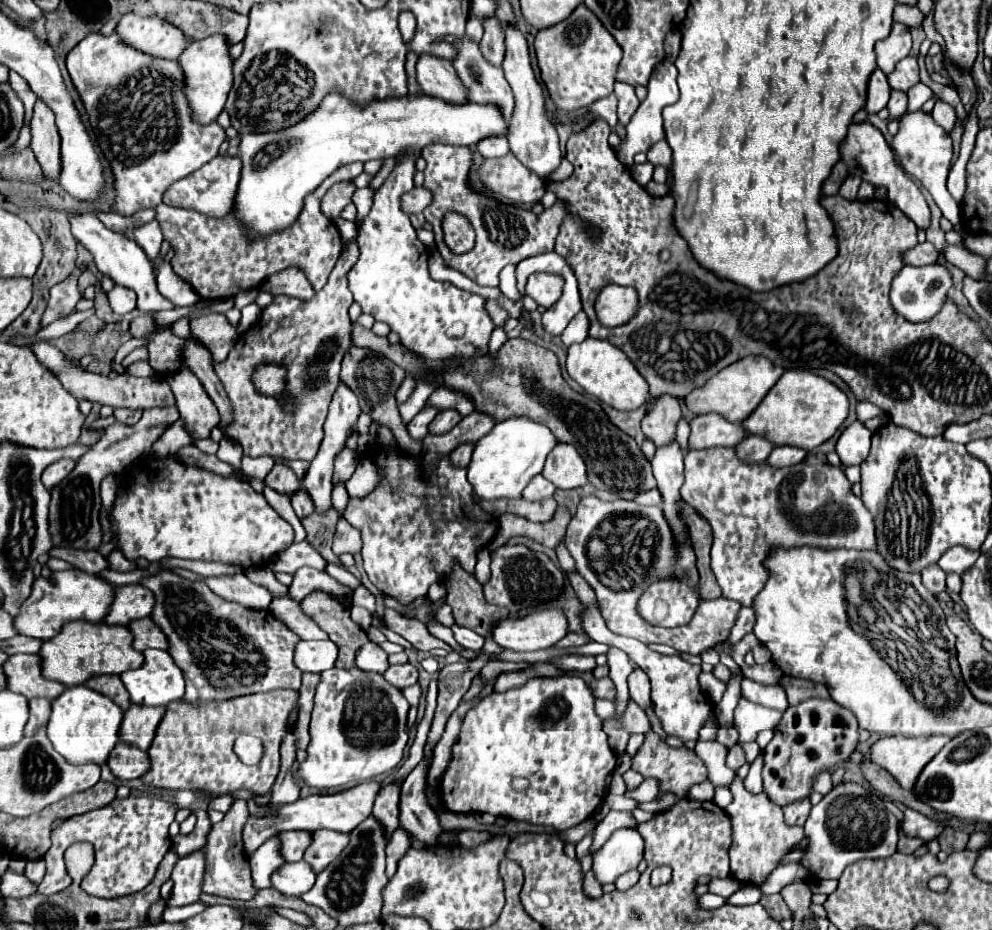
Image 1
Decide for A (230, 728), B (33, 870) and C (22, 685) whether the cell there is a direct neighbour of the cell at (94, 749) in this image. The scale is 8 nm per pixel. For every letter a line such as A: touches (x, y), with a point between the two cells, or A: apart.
A: apart
B: apart
C: touches (59, 695)

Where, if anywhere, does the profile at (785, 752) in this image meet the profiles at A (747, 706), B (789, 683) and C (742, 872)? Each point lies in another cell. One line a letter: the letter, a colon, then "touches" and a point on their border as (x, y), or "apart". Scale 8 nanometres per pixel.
A: touches (779, 721)
B: touches (810, 698)
C: touches (771, 799)

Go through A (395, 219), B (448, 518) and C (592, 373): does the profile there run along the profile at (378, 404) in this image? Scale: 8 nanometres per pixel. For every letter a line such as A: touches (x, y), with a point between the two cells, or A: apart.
A: touches (400, 416)
B: touches (407, 454)
C: apart

